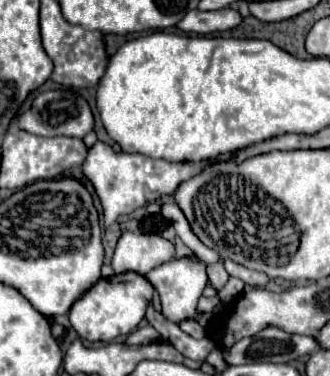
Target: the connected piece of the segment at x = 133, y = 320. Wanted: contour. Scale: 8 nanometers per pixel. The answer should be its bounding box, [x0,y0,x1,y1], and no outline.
[69,272,153,342]

